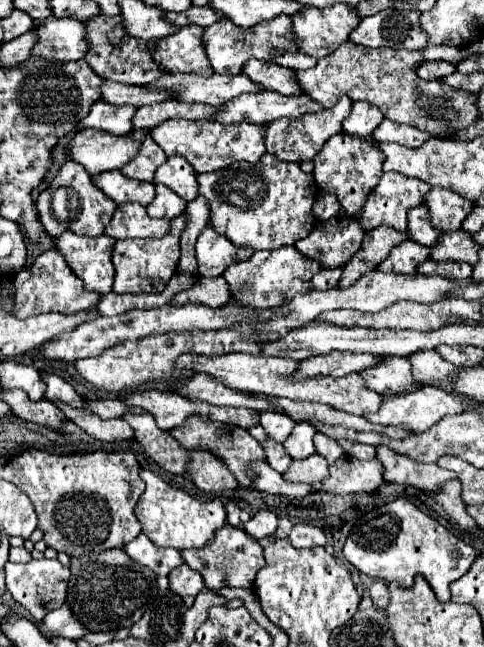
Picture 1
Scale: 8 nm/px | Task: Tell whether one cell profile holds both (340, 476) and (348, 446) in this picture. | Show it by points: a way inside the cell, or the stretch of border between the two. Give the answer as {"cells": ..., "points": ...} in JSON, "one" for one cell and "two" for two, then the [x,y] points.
{"cells":"two","points":[[344,454],[351,455],[351,457],[356,457],[357,459],[362,460],[371,460],[376,458]]}

